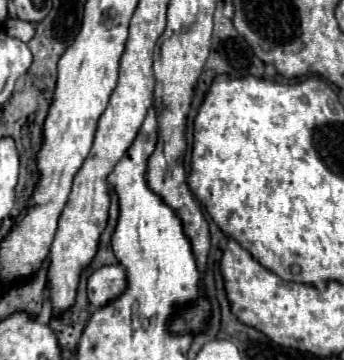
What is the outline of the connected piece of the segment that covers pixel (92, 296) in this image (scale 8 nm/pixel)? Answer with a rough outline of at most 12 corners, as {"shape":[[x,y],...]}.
{"shape":[[106,265],[88,279],[94,309],[126,289],[126,269]]}

